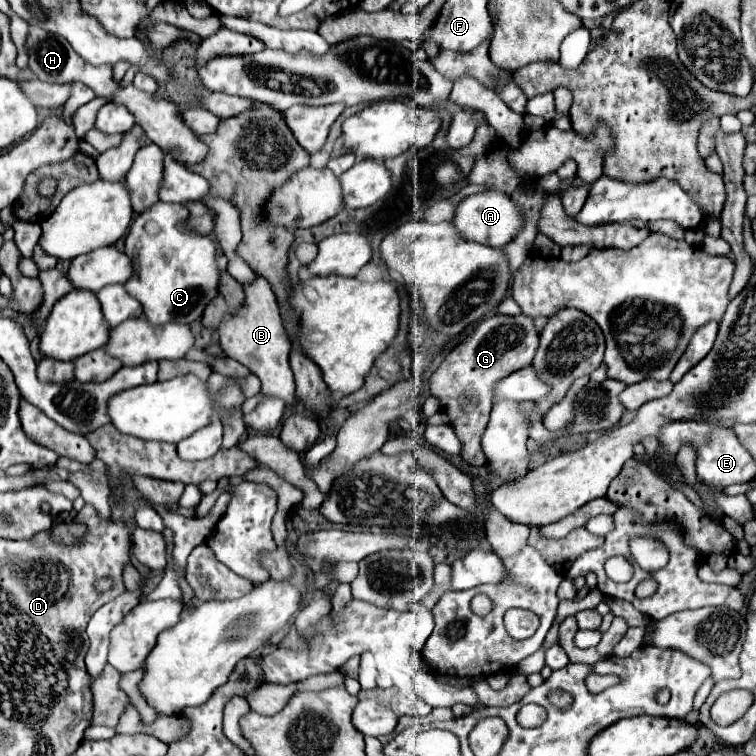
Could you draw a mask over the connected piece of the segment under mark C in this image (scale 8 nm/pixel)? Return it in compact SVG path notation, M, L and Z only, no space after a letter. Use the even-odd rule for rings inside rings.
M157 201L135 217L125 237L125 255L133 265L133 275L125 281L125 291L141 303L143 315L151 325L189 325L199 321L207 303L217 295L217 241L213 235L179 231L177 223L187 217L189 211L181 203Z

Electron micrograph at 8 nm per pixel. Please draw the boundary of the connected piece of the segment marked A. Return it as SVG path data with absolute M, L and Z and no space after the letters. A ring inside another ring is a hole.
M481 191L481 193L465 197L457 205L451 223L457 229L457 233L461 235L461 239L499 249L499 247L507 245L515 237L515 233L521 229L523 215L521 215L521 209L511 201L509 195L499 193L499 191Z

